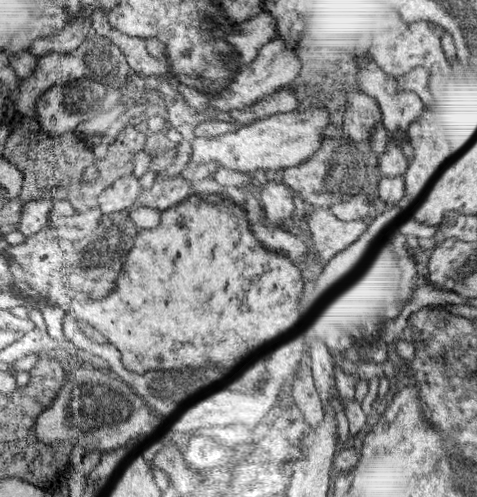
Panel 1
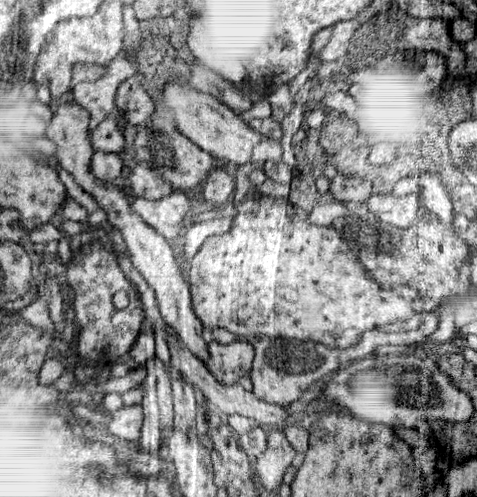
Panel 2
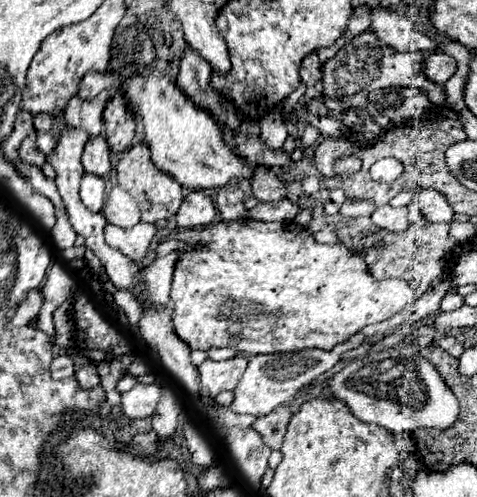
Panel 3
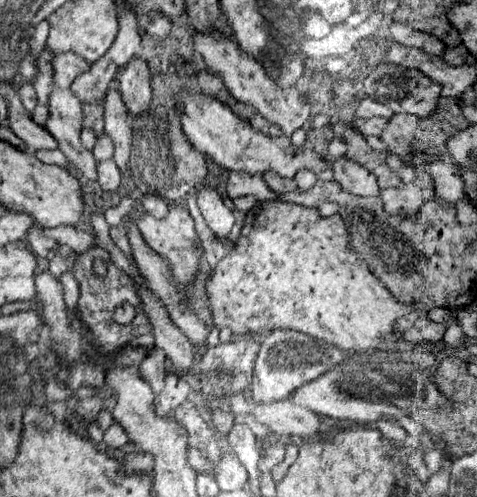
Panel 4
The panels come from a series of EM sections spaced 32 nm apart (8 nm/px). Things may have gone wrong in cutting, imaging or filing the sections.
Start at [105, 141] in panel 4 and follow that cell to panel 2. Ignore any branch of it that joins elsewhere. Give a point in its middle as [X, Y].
[105, 139]

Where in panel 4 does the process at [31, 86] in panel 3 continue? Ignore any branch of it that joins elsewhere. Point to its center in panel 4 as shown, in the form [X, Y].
[88, 24]

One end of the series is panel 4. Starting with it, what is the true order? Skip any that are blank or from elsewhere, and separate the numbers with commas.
4, 1, 2, 3

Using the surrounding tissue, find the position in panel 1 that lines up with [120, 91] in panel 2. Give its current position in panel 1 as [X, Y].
[377, 109]

